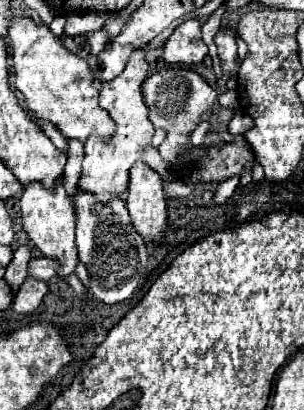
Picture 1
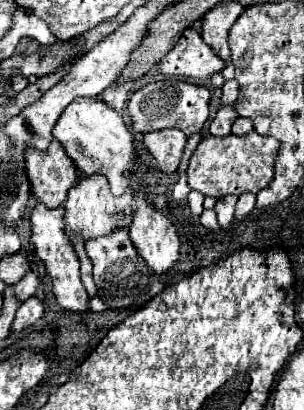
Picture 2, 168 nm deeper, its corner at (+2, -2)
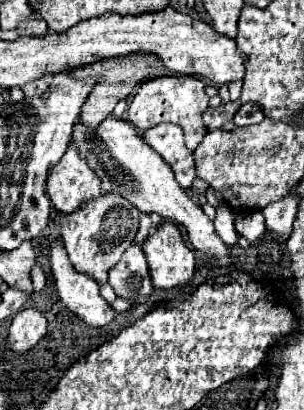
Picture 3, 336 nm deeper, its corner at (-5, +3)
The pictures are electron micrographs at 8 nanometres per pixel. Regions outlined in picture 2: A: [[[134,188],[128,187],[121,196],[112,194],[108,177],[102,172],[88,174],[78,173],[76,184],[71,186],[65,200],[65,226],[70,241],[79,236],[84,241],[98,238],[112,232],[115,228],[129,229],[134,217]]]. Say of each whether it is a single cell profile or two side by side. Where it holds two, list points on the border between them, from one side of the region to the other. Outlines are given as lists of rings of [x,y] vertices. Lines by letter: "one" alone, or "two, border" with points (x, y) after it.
A: one

